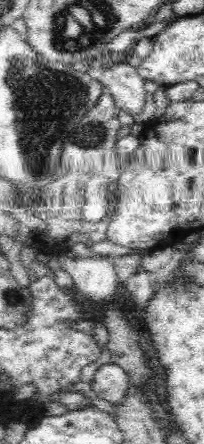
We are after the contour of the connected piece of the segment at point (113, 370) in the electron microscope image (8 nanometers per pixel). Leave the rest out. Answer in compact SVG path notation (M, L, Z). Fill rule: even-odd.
M112 362L99 367L91 381L93 393L109 403L117 403L129 390L130 377L119 365Z

